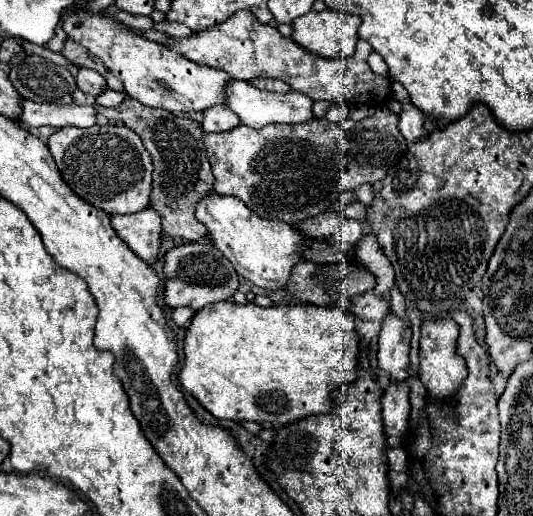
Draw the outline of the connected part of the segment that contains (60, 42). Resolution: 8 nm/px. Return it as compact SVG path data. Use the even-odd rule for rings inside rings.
M62 21L56 25L56 39L52 41L52 43L46 43L46 47L48 49L52 49L52 51L56 51L56 53L60 53L60 47L64 47L64 41L66 41L66 33L64 33L64 29L62 29Z

